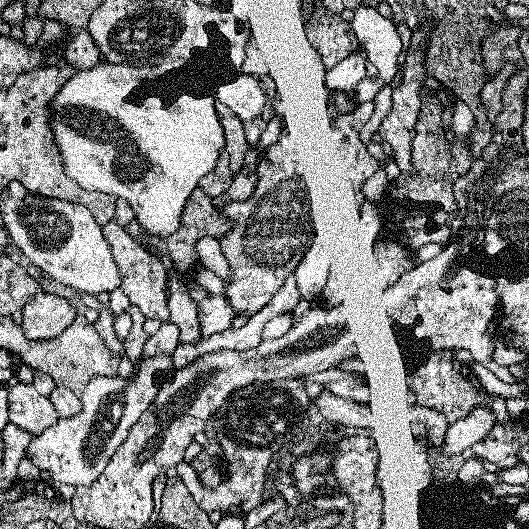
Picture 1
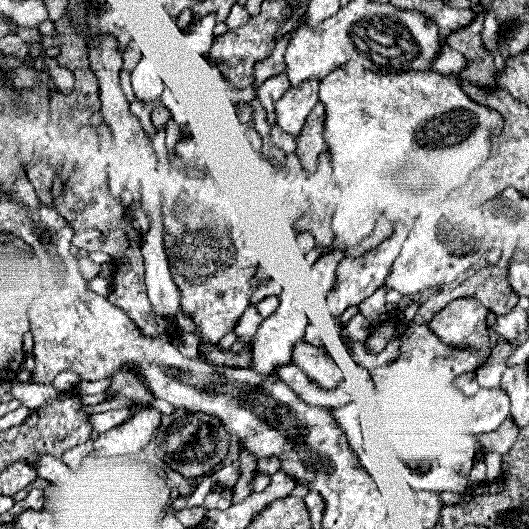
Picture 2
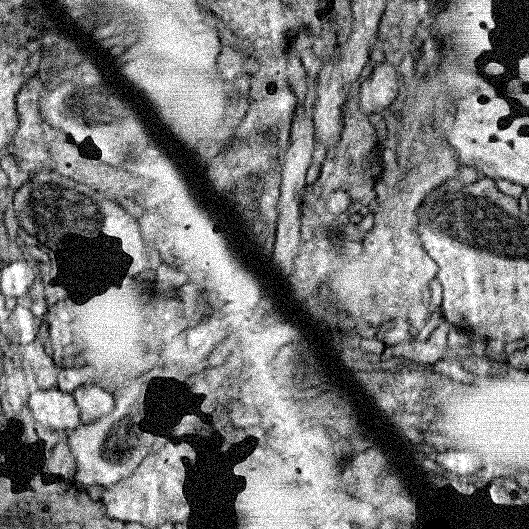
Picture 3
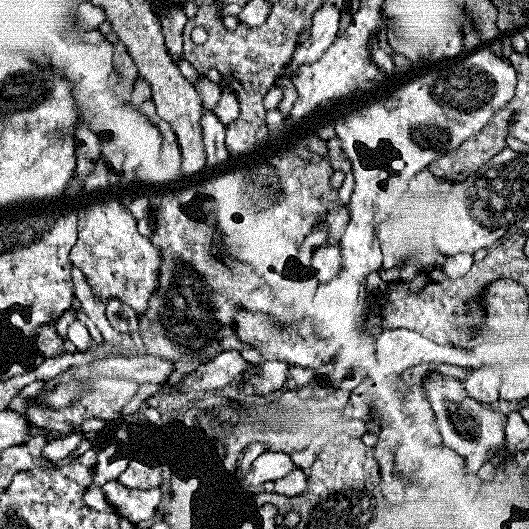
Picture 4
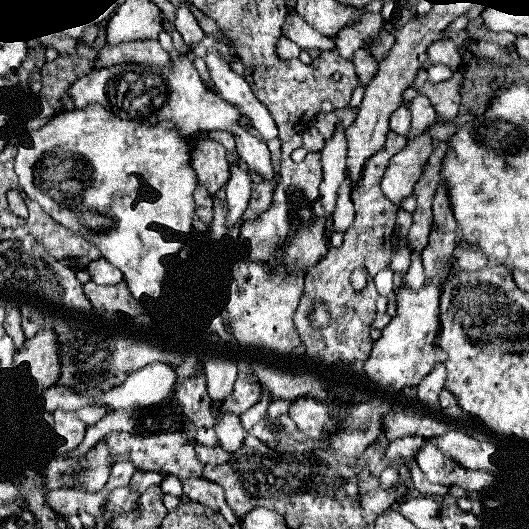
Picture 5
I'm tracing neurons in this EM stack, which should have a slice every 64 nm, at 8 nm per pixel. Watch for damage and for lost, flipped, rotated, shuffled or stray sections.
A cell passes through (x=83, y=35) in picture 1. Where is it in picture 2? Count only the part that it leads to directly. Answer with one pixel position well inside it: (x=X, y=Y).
(x=452, y=63)

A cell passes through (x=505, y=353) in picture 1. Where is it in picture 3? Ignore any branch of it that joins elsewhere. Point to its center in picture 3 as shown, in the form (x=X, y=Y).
(x=423, y=352)

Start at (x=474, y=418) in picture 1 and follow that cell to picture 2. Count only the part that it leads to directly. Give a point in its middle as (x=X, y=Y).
(x=52, y=470)

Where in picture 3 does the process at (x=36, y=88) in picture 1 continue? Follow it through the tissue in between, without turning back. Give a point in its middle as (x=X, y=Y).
(x=37, y=144)

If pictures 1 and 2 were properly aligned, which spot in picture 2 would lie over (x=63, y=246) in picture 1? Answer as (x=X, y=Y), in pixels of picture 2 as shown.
(x=444, y=245)

